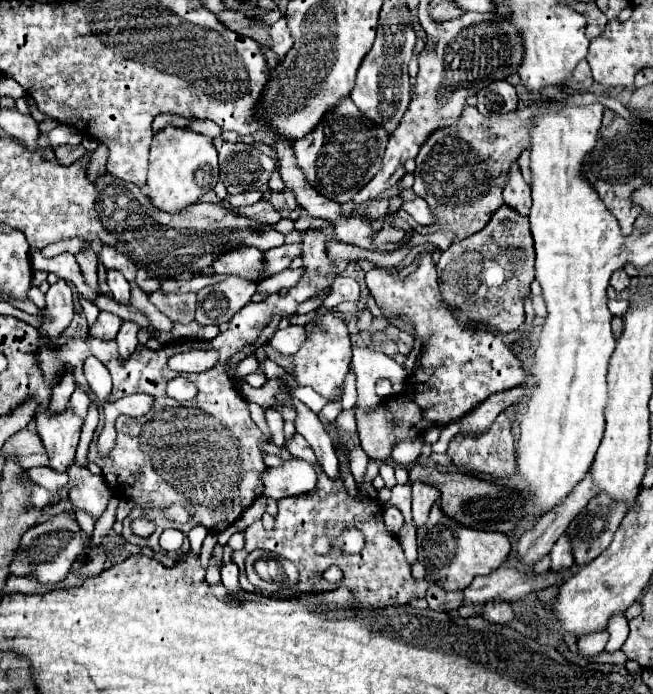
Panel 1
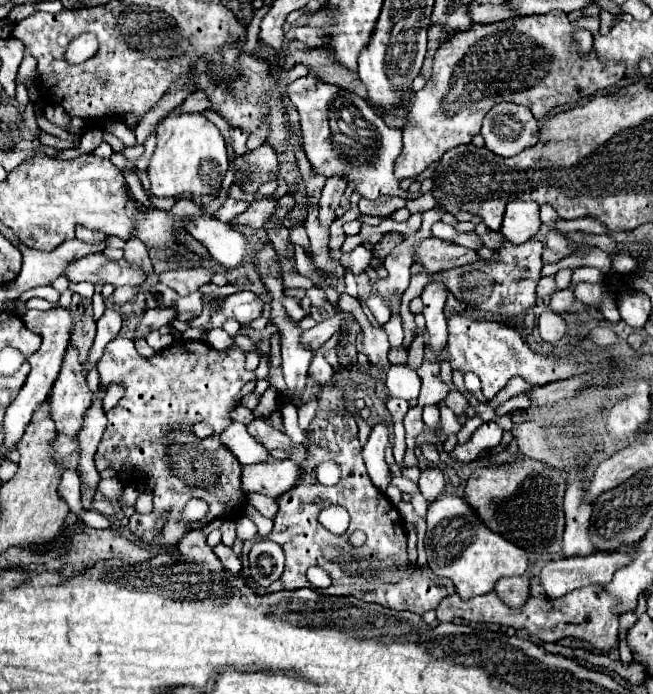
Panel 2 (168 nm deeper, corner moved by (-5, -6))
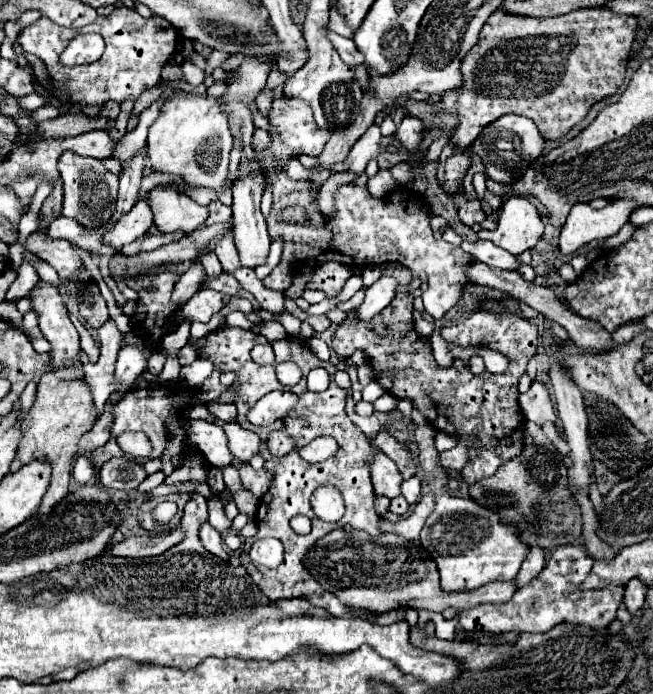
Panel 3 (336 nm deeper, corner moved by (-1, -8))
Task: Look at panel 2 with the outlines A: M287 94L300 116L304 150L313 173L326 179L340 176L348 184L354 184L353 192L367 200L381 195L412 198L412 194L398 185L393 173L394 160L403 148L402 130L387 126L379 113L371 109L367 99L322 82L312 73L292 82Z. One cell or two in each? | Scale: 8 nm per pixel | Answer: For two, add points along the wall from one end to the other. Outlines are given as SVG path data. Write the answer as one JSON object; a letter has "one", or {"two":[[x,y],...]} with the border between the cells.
{"A":"one"}

